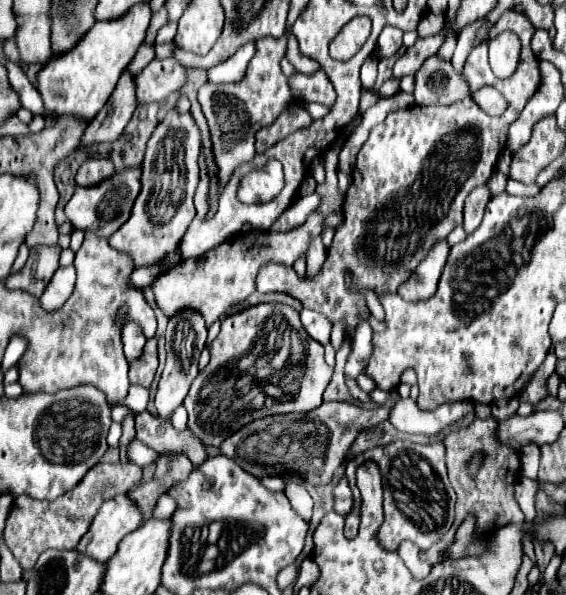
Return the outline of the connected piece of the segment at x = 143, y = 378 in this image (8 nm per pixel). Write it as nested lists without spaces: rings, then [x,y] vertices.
[[[147,339],[139,359],[129,363],[129,383],[149,387],[157,371],[157,339]]]

